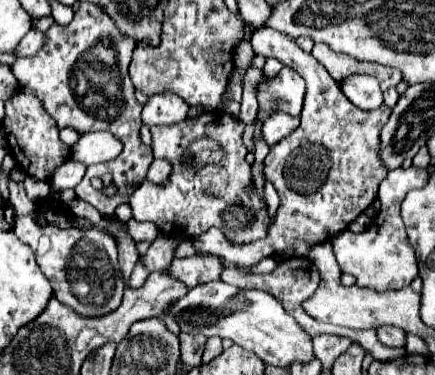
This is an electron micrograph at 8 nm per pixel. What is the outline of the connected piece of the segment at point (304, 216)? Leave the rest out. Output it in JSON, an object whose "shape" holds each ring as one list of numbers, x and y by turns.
{"shape":[[266,26,256,28,250,44,254,54,264,58,274,56,294,68,306,80,306,98,300,126,272,146,264,160,264,174,280,196,280,208,268,230,268,238,252,244,232,244,222,230,212,227,193,242,197,252,222,256,240,268,252,268,260,260,292,248,294,256,304,258,310,246,326,242,346,230,348,224,376,200,378,184,388,174,378,158,378,136,390,118,388,106,382,104,372,112,356,108,316,58,302,52,294,38,278,30]]}

